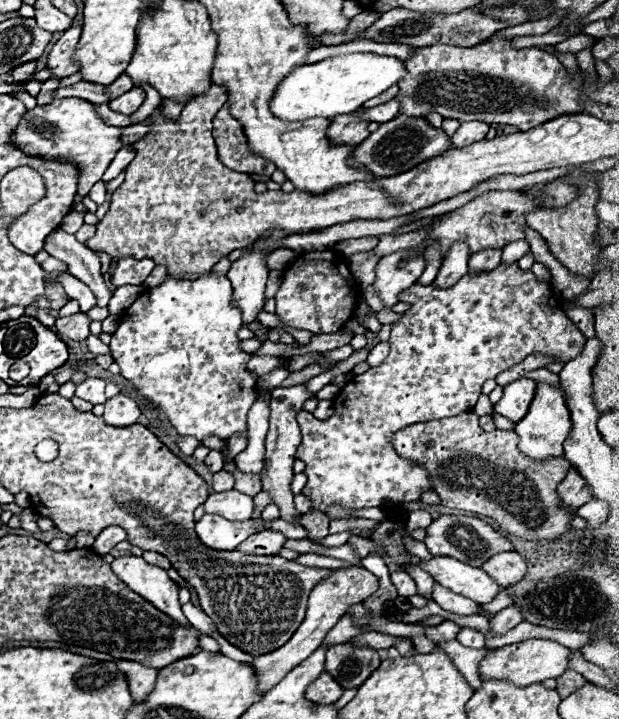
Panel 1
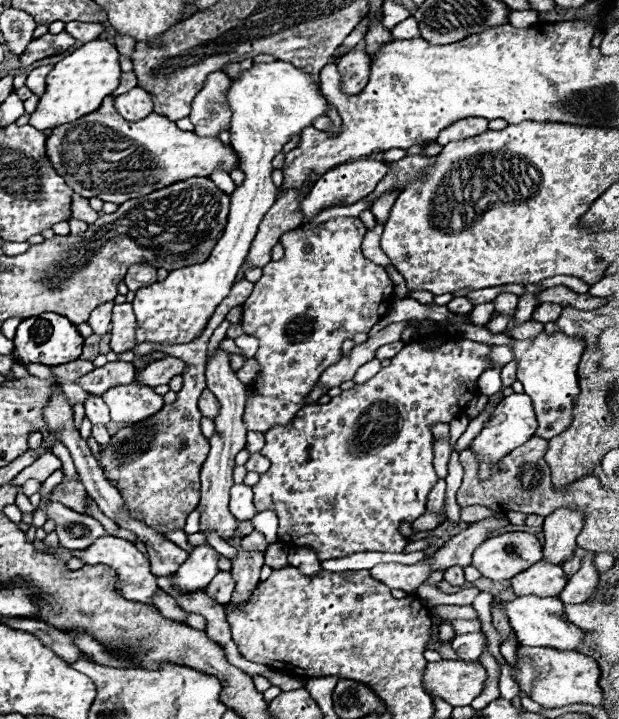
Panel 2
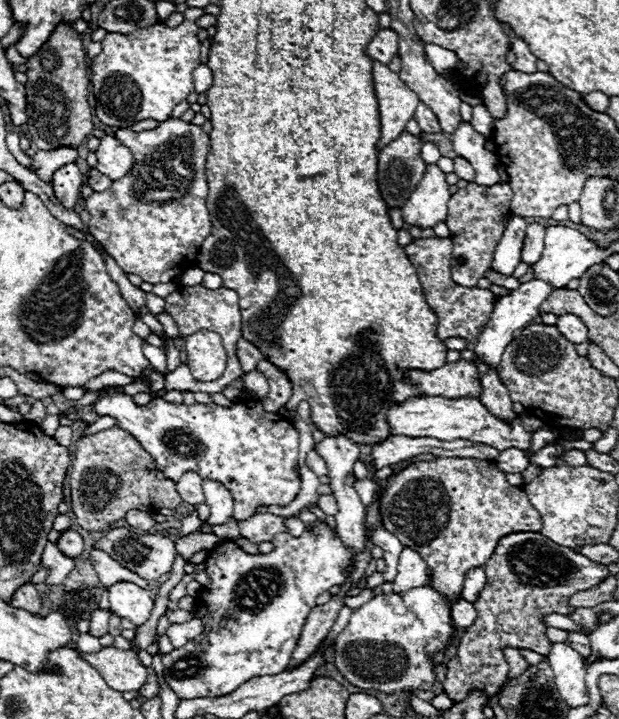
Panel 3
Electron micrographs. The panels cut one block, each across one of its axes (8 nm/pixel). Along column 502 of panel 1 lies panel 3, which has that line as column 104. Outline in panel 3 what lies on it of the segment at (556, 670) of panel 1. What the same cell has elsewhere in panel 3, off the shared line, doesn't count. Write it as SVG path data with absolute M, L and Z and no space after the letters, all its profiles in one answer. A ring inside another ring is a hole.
M106 646L94 654L82 654L78 648L74 650L100 672L110 688L118 692L140 690L146 682L148 670L132 650L118 650L114 646Z

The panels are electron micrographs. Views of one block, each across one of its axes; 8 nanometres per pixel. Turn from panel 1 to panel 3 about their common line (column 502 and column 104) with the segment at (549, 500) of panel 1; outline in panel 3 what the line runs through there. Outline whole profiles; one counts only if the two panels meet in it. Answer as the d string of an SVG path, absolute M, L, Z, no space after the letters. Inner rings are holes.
M112 426L90 438L82 436L76 442L74 466L70 472L72 512L76 522L88 530L98 532L112 522L126 516L130 508L138 508L154 514L160 508L178 508L182 498L176 492L176 484L158 472L154 458L140 446L140 442L126 430Z

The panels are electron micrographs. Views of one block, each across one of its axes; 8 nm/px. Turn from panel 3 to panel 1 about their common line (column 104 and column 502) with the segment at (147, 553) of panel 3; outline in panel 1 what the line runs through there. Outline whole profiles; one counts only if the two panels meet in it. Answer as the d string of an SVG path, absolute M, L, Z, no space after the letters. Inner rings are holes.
M440 516L432 520L430 528L426 530L426 546L434 556L454 556L456 560L474 564L474 568L486 564L490 556L514 548L514 544L508 538L504 538L500 532L496 532L490 524L470 516Z

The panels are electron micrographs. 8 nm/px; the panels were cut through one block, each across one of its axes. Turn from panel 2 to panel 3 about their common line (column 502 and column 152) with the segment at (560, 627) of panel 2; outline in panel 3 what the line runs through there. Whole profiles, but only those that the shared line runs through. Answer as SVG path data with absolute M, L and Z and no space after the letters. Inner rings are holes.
M118 582L108 588L110 592L110 610L120 618L132 620L134 626L142 626L154 608L154 600L148 590L138 588L130 582Z

